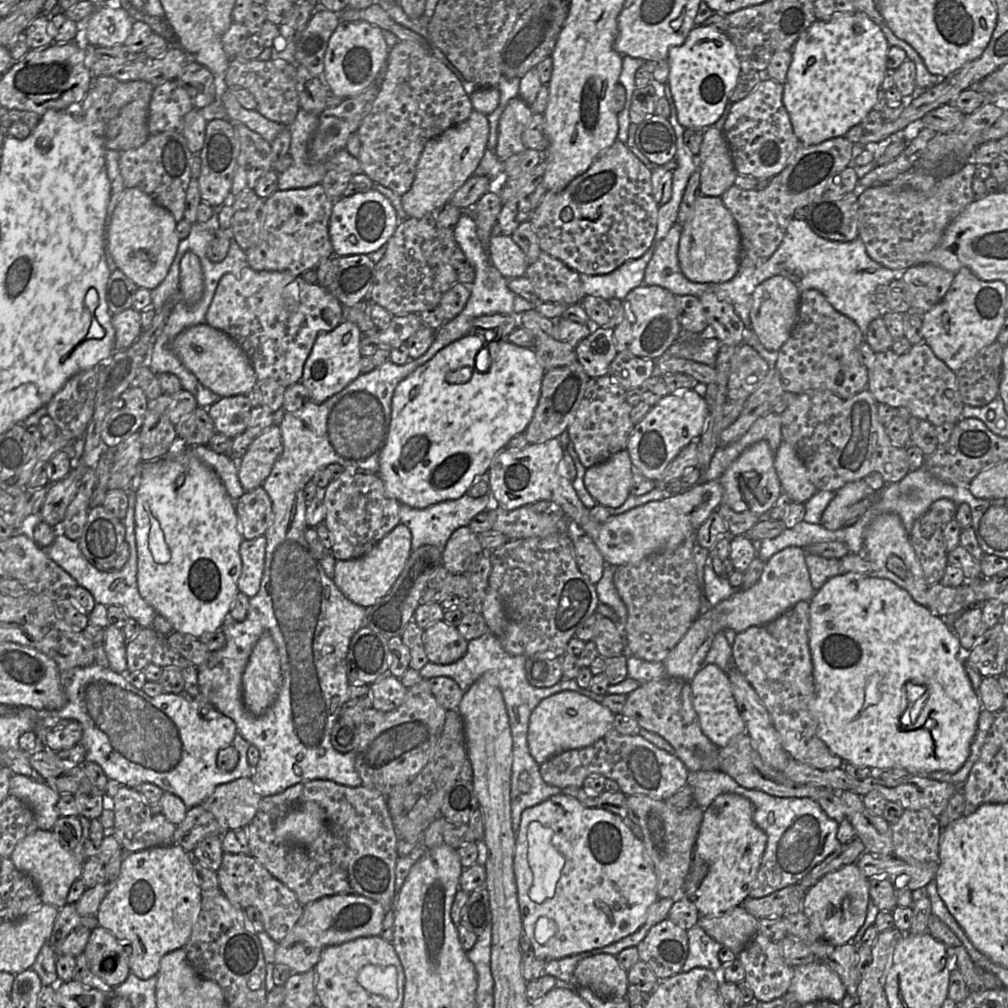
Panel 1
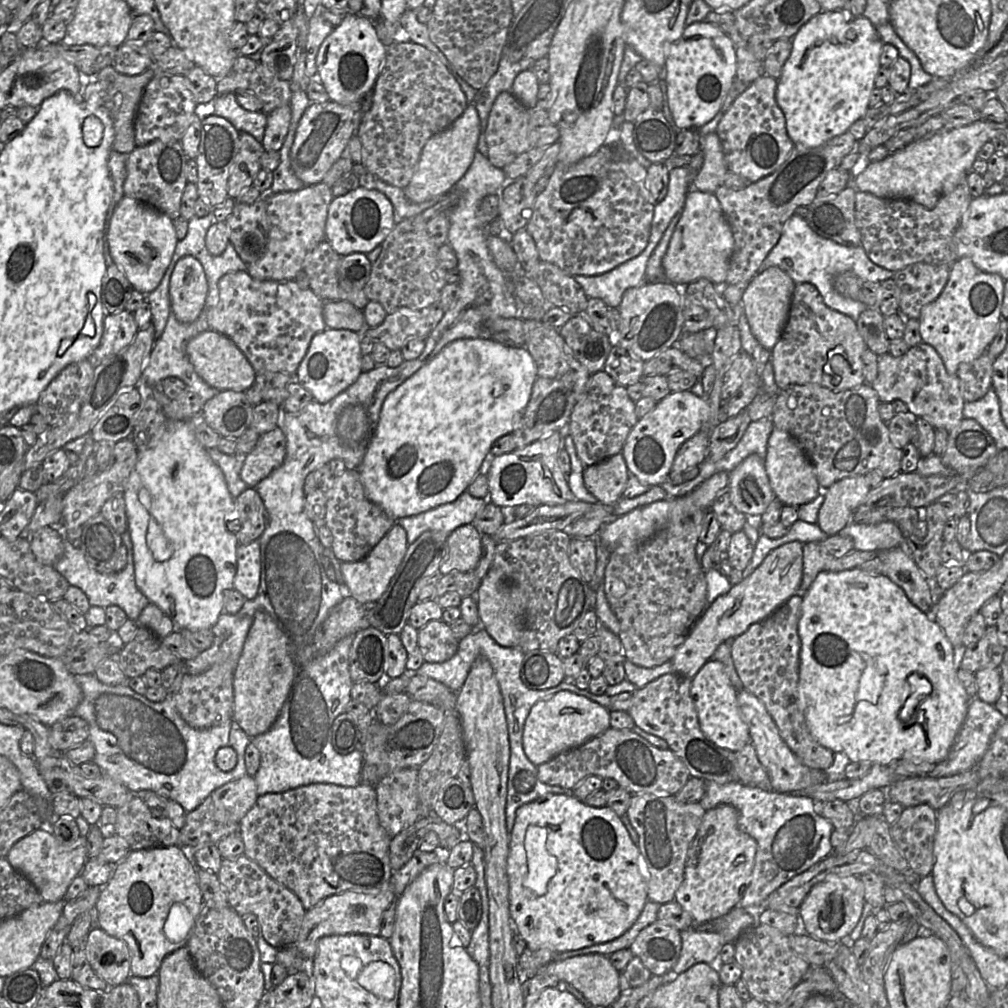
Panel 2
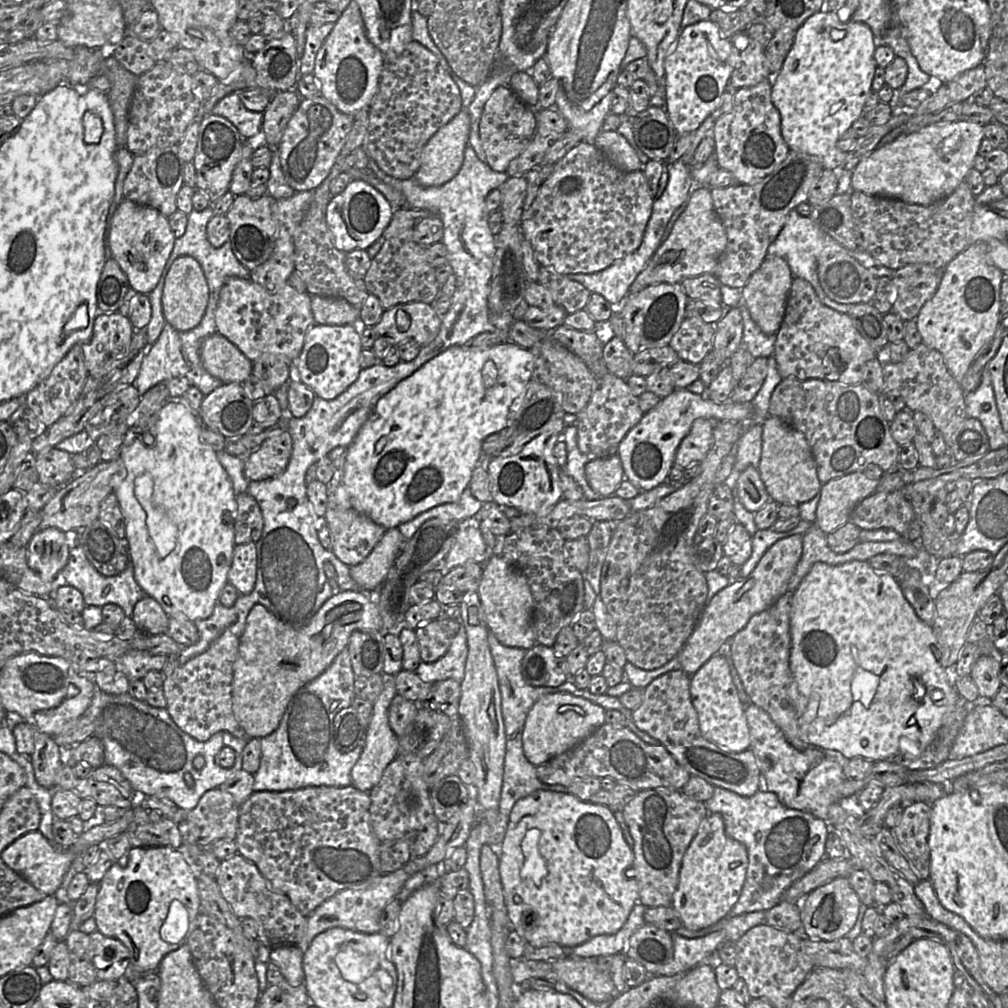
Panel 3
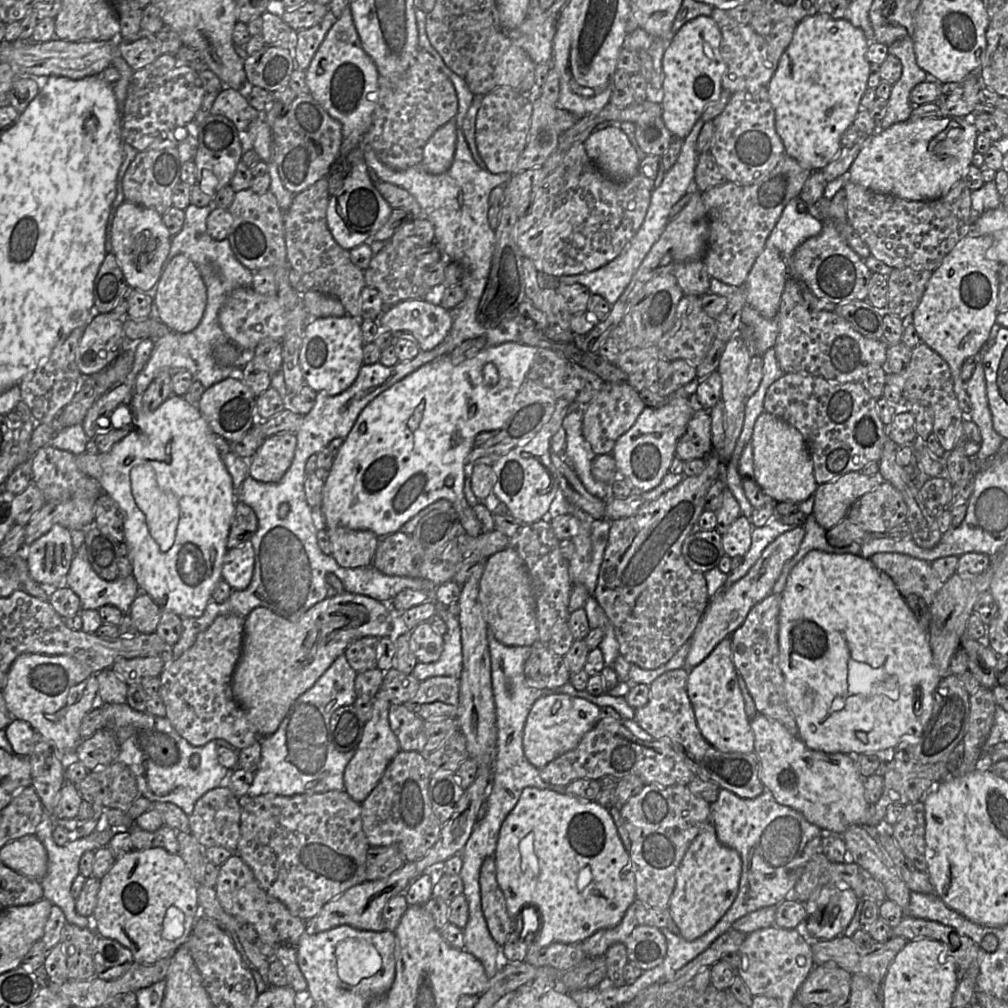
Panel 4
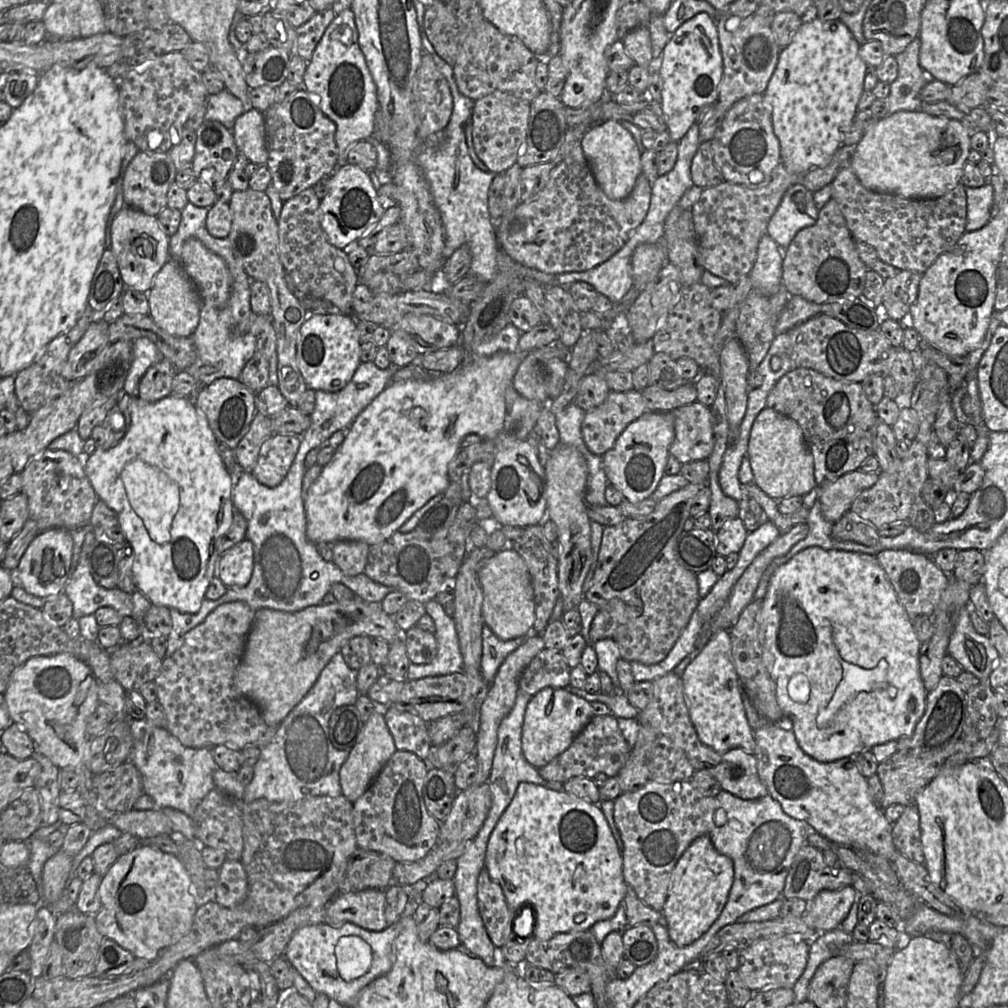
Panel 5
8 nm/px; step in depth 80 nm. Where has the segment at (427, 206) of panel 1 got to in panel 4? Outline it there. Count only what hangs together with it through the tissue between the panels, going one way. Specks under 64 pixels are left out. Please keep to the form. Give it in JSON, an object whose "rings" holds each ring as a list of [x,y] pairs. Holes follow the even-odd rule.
{"rings":[[[454,119],[450,120],[427,141],[420,165],[430,174],[446,172],[454,159],[457,140],[457,128]]]}

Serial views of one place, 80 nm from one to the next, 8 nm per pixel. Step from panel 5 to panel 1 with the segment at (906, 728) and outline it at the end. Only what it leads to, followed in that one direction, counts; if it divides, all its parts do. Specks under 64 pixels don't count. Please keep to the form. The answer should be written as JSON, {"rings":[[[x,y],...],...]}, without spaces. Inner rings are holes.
{"rings":[[[848,572],[841,575],[837,575],[834,577],[831,577],[828,579],[824,585],[816,591],[813,598],[809,601],[810,606],[810,625],[809,625],[809,648],[811,652],[811,658],[813,663],[813,680],[814,680],[814,687],[815,692],[812,699],[809,701],[809,709],[811,710],[812,714],[816,718],[816,734],[819,739],[821,739],[828,749],[833,753],[834,755],[840,757],[844,763],[850,763],[857,767],[868,767],[871,770],[884,770],[888,768],[901,768],[905,769],[909,772],[910,775],[928,775],[929,773],[936,772],[936,771],[944,771],[948,773],[955,773],[957,772],[966,762],[969,753],[970,753],[970,745],[971,742],[976,734],[977,730],[977,723],[980,711],[982,709],[982,704],[980,701],[980,697],[978,694],[974,691],[971,681],[966,673],[965,664],[960,660],[960,640],[958,636],[954,633],[954,631],[951,629],[950,625],[947,625],[943,618],[940,616],[932,613],[928,607],[922,606],[914,601],[914,599],[911,597],[911,595],[903,588],[899,587],[897,584],[892,582],[889,579],[886,578],[878,578],[873,577],[869,575],[861,575],[854,572]],[[911,694],[913,694],[915,697],[915,700],[919,699],[918,702],[916,702],[913,705],[913,710],[915,710],[916,716],[918,715],[918,721],[915,724],[914,727],[911,728],[905,728],[900,723],[900,717],[902,713],[907,709],[908,703],[912,700]]]}

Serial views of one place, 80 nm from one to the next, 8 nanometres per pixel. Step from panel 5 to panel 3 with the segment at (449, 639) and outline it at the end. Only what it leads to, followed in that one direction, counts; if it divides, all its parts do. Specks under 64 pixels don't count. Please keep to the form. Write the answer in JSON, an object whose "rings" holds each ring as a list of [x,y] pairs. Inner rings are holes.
{"rings":[[[462,624],[457,634],[451,639],[447,652],[432,663],[421,661],[415,673],[423,682],[453,679],[459,684],[464,678],[465,664],[468,654],[466,631]]]}

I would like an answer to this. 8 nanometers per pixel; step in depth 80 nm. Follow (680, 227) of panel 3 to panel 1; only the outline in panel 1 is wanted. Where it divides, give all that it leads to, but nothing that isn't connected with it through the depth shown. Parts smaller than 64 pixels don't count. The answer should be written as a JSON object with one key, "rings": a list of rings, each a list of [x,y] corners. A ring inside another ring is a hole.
{"rings":[[[698,195],[689,219],[682,225],[678,246],[680,268],[687,279],[698,283],[722,283],[739,269],[741,236],[735,219],[722,199]]]}

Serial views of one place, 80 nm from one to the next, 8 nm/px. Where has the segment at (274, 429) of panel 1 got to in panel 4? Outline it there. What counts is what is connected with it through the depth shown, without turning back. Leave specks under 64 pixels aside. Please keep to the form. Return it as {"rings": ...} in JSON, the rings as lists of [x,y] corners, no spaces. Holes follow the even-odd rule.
{"rings":[[[278,433],[265,439],[248,460],[248,474],[263,483],[277,483],[292,464],[297,438],[294,433]]]}

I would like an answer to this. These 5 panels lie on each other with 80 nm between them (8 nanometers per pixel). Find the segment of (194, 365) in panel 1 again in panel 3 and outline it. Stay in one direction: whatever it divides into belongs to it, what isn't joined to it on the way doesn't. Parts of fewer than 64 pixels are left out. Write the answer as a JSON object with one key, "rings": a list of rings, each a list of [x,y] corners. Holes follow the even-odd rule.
{"rings":[[[216,332],[200,348],[204,368],[224,384],[243,384],[253,372],[253,364],[232,342]]]}

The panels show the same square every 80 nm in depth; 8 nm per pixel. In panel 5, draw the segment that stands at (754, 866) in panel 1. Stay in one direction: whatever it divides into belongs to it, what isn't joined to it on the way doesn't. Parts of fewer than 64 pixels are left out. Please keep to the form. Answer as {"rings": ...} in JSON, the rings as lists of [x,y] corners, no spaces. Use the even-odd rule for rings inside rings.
{"rings":[[[710,835],[695,839],[672,872],[668,897],[662,911],[669,937],[677,947],[692,944],[711,927],[727,903],[733,882],[733,861],[715,849]]]}

